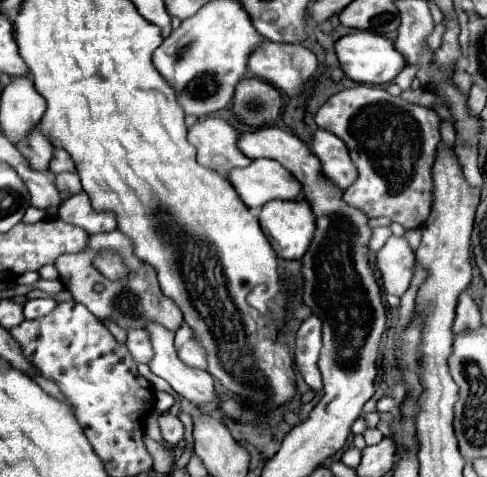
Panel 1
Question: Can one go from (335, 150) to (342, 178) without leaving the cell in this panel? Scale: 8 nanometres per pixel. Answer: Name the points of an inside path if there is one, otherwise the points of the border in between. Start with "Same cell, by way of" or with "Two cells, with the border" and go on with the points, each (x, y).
Same cell, by way of (341, 165), (338, 176)

